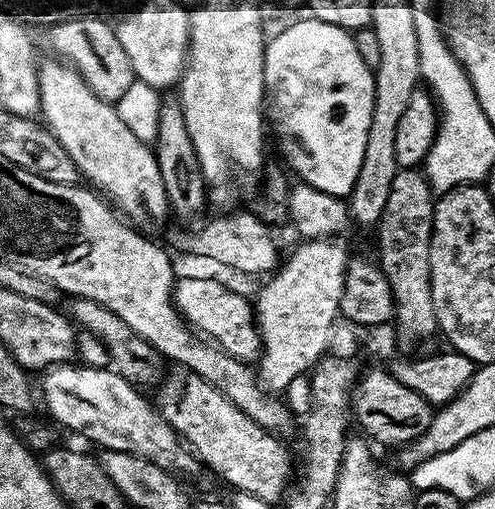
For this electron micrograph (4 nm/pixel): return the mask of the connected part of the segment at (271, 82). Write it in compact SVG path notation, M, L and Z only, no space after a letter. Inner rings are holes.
M313 17L286 27L274 40L266 43L264 81L265 106L268 119L274 122L274 131L282 135L278 147L286 159L294 158L290 167L301 182L312 185L329 195L349 196L356 185L356 173L364 162L364 145L368 145L368 125L372 125L374 104L374 72L364 65L356 53L354 36L345 27L328 25Z

